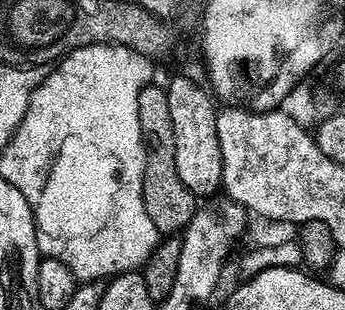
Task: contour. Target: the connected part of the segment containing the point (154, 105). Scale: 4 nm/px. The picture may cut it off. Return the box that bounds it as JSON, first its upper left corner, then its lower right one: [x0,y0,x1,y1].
[140,85,200,236]

